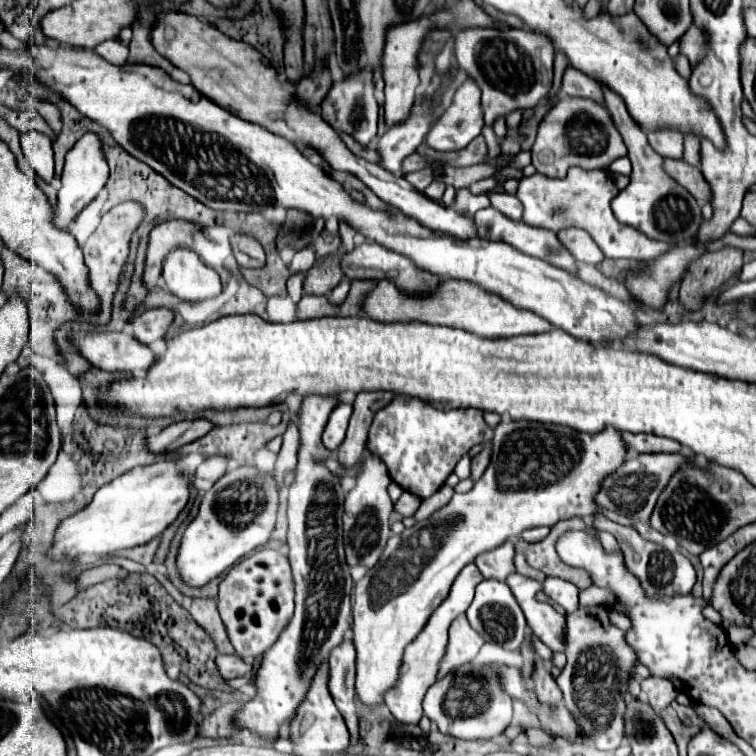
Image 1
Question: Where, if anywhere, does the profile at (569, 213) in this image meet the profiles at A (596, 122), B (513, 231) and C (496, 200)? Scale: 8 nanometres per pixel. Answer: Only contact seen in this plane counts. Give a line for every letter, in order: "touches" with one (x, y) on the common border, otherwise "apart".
A: touches (568, 171)
B: touches (539, 226)
C: touches (522, 206)

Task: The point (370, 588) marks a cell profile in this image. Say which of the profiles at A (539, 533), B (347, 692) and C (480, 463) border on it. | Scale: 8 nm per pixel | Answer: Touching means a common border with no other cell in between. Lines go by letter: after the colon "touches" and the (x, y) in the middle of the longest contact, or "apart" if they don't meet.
A: touches (534, 527)
B: touches (355, 668)
C: touches (488, 463)

